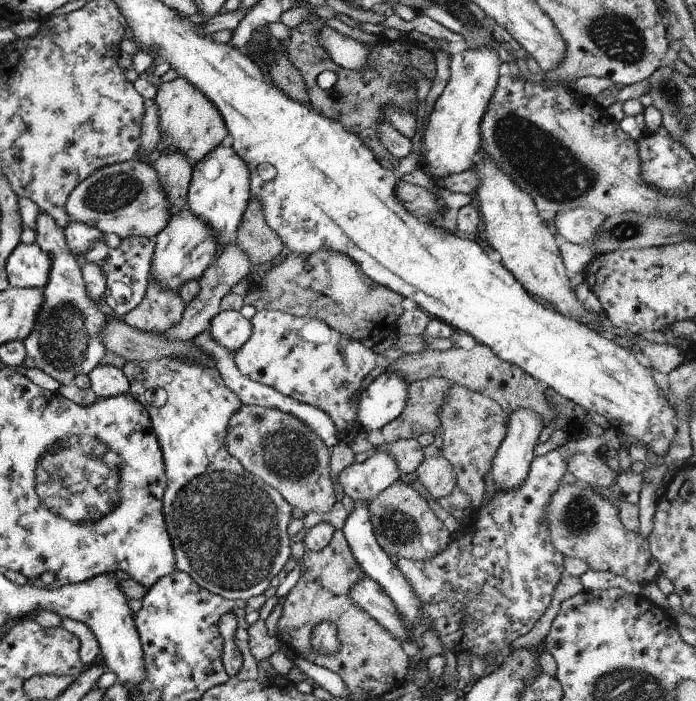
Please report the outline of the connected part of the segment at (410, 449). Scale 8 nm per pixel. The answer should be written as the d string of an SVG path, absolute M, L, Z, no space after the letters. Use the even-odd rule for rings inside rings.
M399 439L392 443L377 445L373 452L388 452L397 463L398 469L403 475L415 474L421 464L423 447L415 439Z

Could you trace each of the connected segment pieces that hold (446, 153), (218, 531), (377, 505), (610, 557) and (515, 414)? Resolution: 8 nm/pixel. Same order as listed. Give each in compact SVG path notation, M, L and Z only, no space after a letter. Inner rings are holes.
M465 49L457 54L450 55L448 76L445 88L442 93L434 100L430 113L426 116L426 125L422 130L420 167L425 175L441 181L446 176L459 174L472 166L471 158L480 150L480 130L479 123L485 112L487 103L495 90L495 85L501 64L496 52L493 49Z
M159 357L150 361L127 361L124 362L122 368L123 376L128 380L130 388L128 393L147 411L149 415L152 429L156 434L157 442L162 454L164 464L164 475L166 485L163 491L163 500L161 500L161 512L166 526L166 531L171 541L171 546L174 554L175 568L183 571L196 585L208 590L209 592L218 594L224 599L239 599L245 601L251 596L259 596L274 585L275 575L289 556L289 546L291 542L288 539L285 531L287 524L291 522L291 509L283 497L266 485L260 478L255 475L247 474L246 470L241 466L241 463L233 458L225 448L224 438L226 435L226 426L229 417L239 408L239 399L223 384L223 379L220 377L218 370L211 365L198 363L193 359L174 359L173 357Z
M397 480L367 502L373 534L388 556L426 561L447 548L451 533L429 509L427 502L409 484Z
M561 483L551 495L551 500L544 510L544 517L550 532L551 544L563 557L584 560L592 571L607 571L641 586L656 578L659 574L659 563L651 556L646 539L635 531L628 531L621 524L617 511L613 503L602 499L591 486L579 488L577 484Z
M519 407L508 414L505 436L497 447L489 470L493 477L495 490L506 491L514 489L524 481L529 470L529 463L535 456L535 442L537 442L543 426L545 426L545 420L531 409Z

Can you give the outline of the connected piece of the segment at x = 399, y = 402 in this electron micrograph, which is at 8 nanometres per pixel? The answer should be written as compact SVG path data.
M384 371L358 394L357 428L366 433L379 430L397 418L406 405L407 382L395 371Z

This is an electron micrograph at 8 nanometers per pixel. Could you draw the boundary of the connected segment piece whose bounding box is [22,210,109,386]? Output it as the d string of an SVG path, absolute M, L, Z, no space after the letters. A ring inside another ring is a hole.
M41 210L34 222L34 242L50 256L50 271L42 288L43 304L37 311L31 332L28 332L22 343L26 356L31 357L35 368L65 386L72 382L75 375L87 375L106 353L98 334L109 318L99 313L96 303L87 296L83 271L75 263L65 231L56 225L49 214Z

